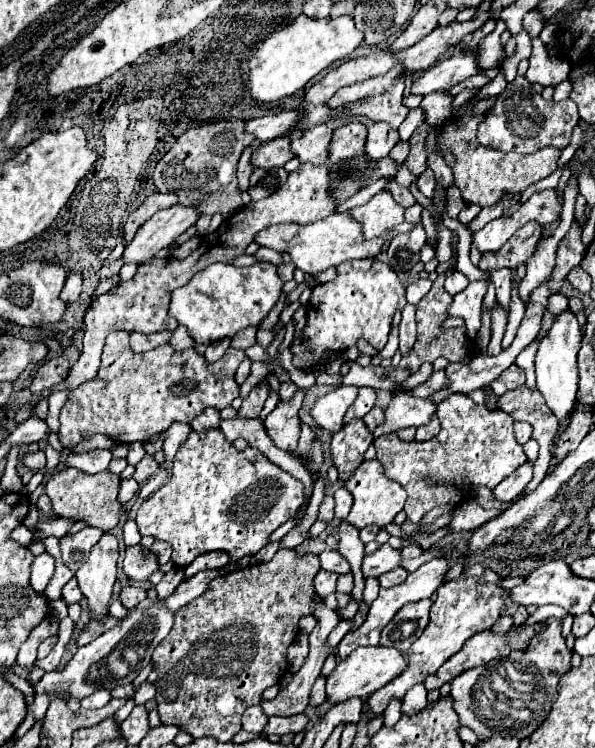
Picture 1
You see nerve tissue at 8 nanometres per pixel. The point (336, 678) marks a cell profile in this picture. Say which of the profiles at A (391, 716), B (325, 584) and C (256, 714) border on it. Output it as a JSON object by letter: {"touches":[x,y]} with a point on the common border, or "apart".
{"A":"apart","B":"apart","C":"apart"}

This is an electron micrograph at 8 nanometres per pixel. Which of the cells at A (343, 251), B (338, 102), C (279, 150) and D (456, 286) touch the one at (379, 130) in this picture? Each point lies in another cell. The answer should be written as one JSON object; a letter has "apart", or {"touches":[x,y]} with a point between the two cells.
{"A":"apart","B":{"touches":[387,124]},"C":"apart","D":"apart"}

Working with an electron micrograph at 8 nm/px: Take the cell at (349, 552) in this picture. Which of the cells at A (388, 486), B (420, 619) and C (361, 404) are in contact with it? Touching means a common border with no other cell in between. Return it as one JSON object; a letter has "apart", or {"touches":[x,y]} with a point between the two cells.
{"A":{"touches":[352,524]},"B":"apart","C":"apart"}

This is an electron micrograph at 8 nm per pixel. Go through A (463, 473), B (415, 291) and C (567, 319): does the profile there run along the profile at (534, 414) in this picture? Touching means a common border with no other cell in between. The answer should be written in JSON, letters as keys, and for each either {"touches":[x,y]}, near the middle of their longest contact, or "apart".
{"A":{"touches":[506,413]},"B":"apart","C":{"touches":[548,406]}}

